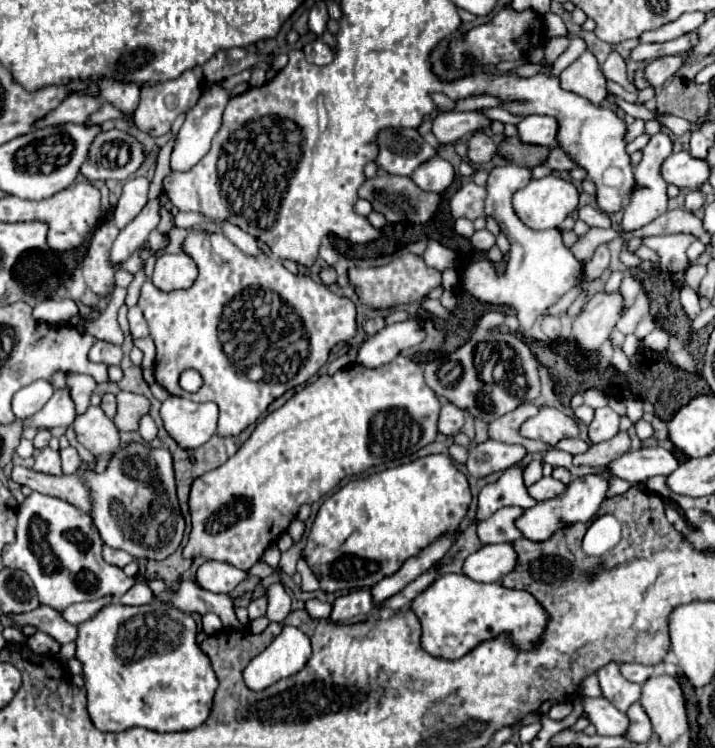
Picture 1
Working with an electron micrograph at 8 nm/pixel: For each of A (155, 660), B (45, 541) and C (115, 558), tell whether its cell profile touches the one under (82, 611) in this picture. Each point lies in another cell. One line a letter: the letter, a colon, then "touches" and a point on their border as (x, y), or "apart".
A: touches (93, 614)
B: touches (88, 601)
C: apart

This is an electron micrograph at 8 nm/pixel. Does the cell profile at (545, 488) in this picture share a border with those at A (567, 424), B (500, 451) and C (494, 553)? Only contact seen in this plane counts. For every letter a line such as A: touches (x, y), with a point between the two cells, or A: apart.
A: apart
B: apart
C: apart

